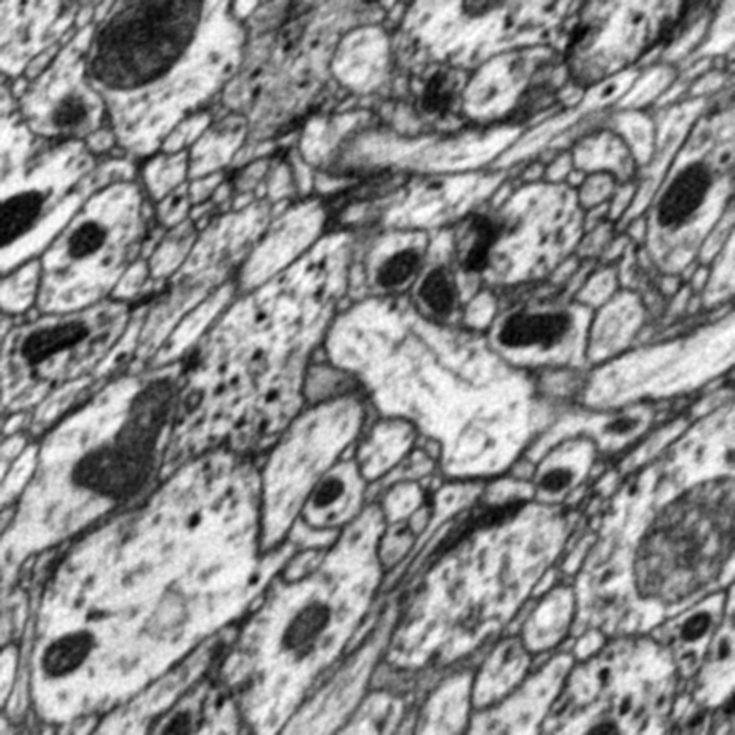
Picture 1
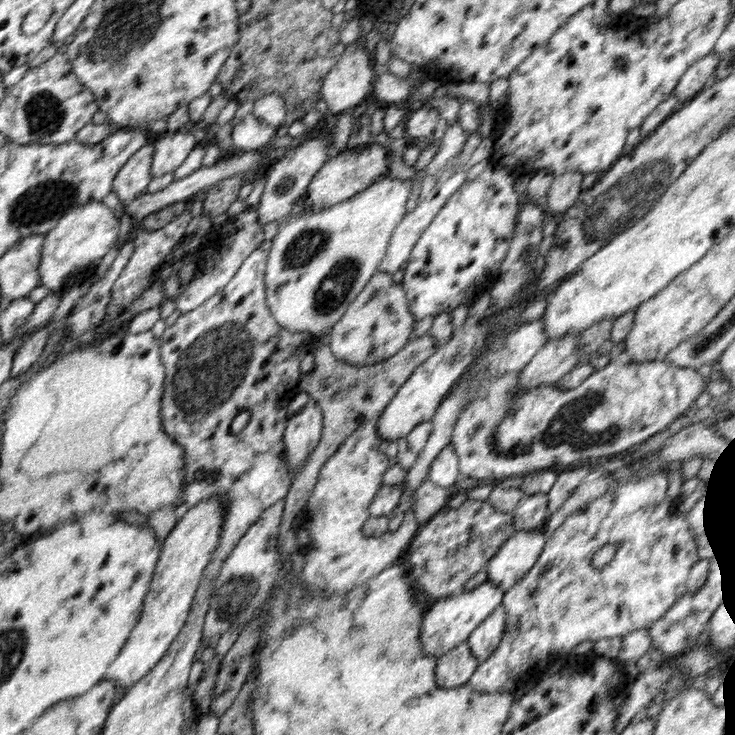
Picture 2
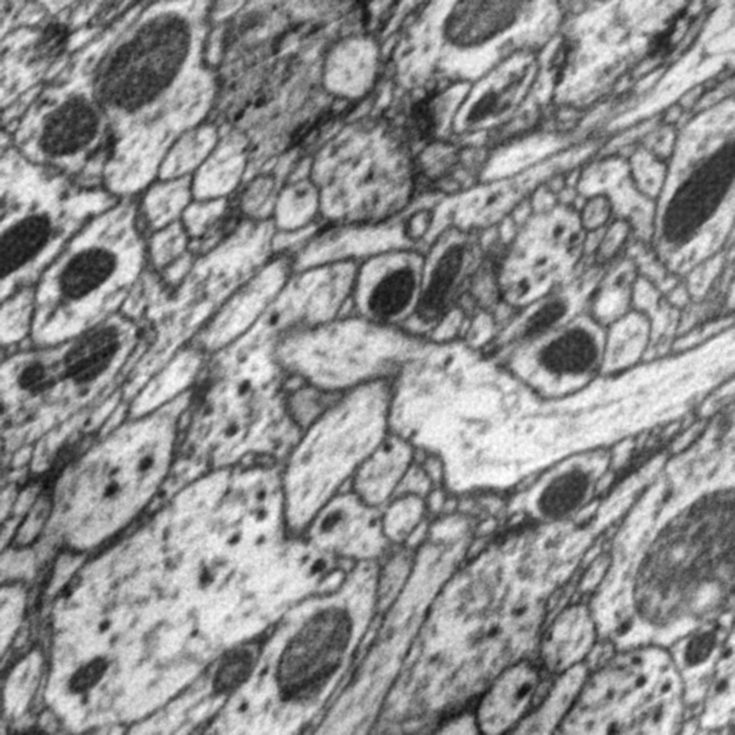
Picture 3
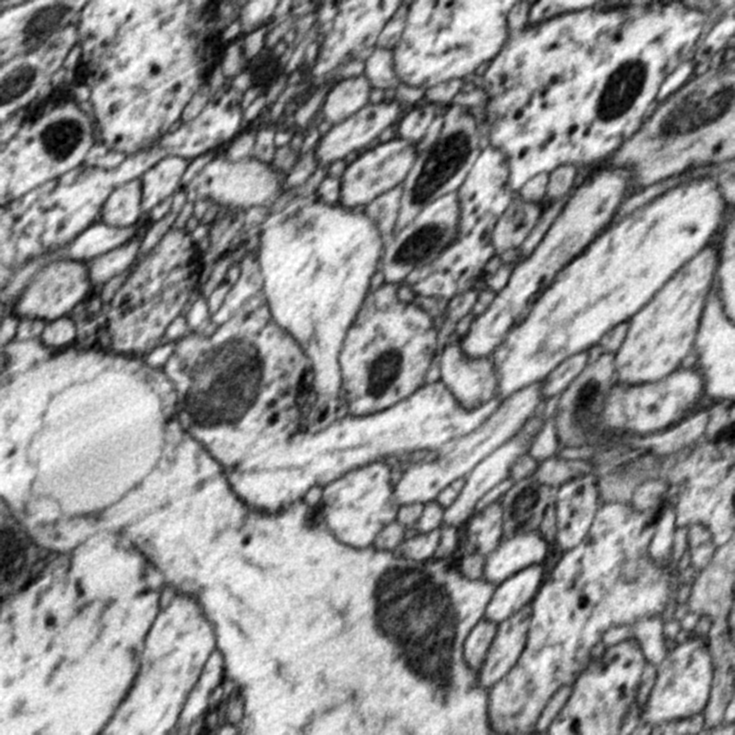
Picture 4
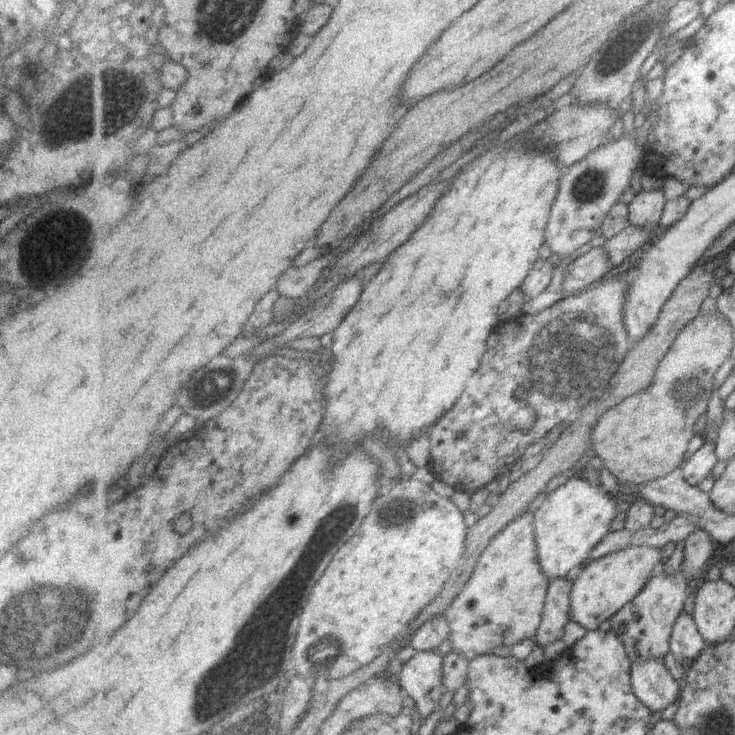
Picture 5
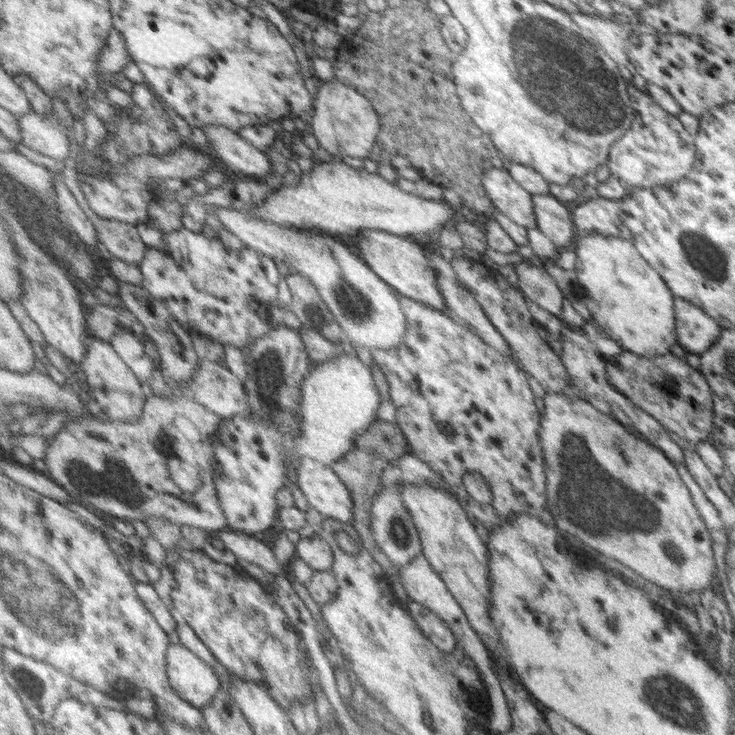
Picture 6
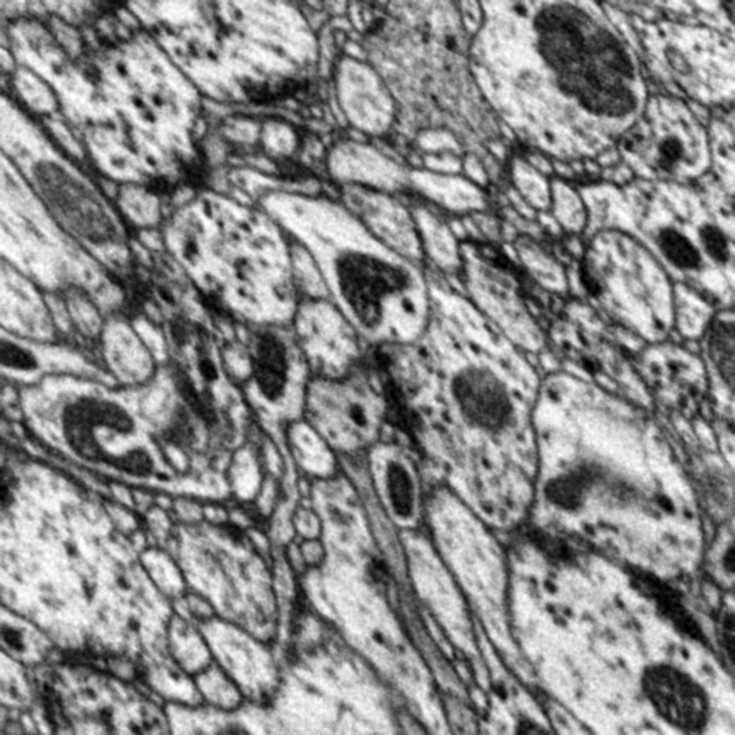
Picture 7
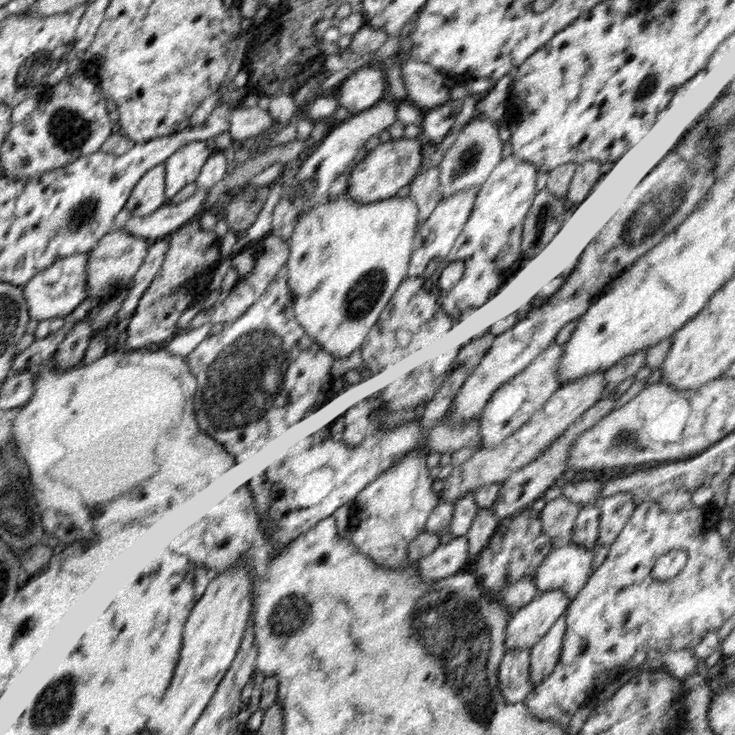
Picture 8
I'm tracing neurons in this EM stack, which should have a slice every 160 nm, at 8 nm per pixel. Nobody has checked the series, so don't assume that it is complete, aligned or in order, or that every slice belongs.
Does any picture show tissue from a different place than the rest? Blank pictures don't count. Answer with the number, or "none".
5

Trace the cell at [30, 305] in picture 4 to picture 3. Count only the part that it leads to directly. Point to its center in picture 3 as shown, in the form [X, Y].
[12, 326]

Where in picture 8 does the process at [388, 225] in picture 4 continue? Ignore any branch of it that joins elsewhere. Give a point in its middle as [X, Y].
[425, 193]

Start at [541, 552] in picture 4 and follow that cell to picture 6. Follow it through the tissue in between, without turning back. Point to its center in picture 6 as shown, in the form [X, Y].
[150, 600]

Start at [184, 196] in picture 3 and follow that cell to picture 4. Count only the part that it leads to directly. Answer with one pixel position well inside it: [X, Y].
[123, 208]

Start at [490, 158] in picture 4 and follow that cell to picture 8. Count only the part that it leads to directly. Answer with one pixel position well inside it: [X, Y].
[491, 244]

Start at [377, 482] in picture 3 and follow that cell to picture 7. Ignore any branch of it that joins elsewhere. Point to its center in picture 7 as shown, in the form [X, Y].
[310, 453]

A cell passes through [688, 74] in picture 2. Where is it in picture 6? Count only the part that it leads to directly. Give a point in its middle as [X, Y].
[45, 134]

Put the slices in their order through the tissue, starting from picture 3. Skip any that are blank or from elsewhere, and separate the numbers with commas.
3, 1, 6, 7, 2, 8, 4

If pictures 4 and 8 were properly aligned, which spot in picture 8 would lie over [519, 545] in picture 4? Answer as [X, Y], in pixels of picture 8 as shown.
[554, 560]

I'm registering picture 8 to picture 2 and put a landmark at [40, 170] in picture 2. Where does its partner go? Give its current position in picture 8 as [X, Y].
[59, 190]

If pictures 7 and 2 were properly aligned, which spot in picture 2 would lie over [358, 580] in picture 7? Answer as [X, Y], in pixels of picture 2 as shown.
[325, 555]

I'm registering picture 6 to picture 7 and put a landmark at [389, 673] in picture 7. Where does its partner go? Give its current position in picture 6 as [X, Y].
[397, 698]

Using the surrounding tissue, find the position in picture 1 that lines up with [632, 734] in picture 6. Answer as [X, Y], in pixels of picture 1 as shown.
[100, 691]

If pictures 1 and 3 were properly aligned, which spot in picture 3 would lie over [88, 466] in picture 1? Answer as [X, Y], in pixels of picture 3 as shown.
[95, 495]

